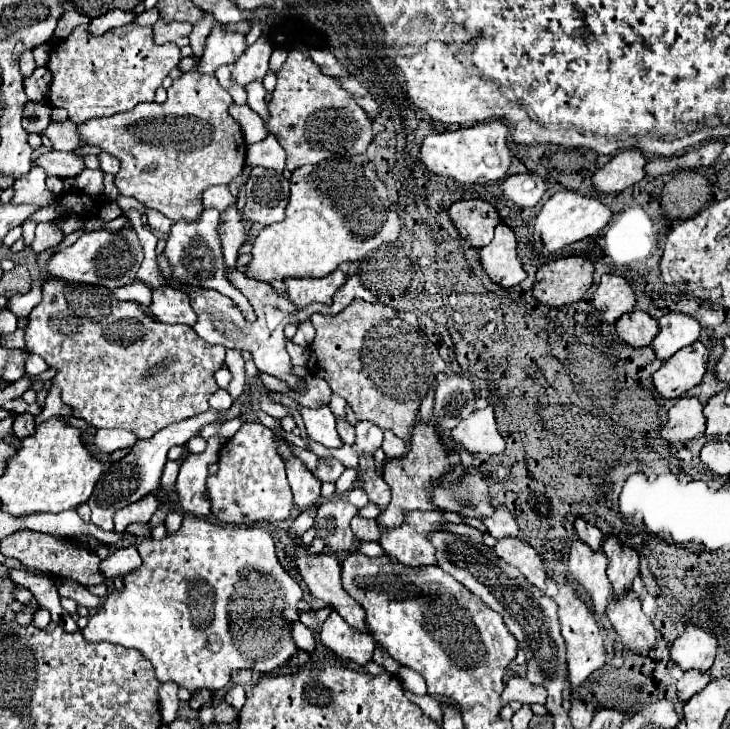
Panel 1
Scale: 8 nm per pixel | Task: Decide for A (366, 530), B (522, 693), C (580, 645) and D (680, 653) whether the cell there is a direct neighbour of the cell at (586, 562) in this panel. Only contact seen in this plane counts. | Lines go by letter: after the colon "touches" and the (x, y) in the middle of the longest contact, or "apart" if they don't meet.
A: apart
B: apart
C: touches (591, 609)
D: apart

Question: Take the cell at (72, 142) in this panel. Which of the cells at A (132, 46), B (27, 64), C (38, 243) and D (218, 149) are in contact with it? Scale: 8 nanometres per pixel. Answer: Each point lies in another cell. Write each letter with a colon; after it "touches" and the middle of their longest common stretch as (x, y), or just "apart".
A: touches (73, 122)
B: apart
C: apart
D: touches (79, 136)

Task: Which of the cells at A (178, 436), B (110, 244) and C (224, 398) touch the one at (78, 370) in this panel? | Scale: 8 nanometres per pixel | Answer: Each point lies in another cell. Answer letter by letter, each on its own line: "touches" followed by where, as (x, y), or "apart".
A: touches (174, 422)
B: touches (80, 282)
C: touches (210, 397)

